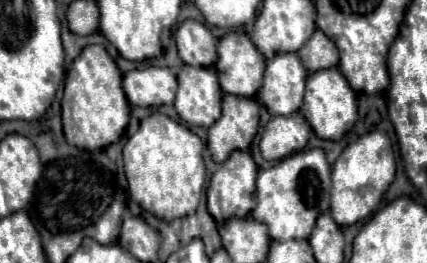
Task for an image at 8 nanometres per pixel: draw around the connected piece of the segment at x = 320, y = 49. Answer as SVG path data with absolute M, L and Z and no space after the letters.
M322 30L312 34L312 38L298 50L298 56L308 72L338 66L338 48Z

